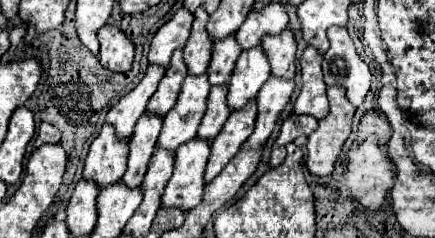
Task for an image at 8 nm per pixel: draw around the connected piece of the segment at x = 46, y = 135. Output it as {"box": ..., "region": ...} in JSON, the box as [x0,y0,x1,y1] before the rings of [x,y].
{"box":[35,123,61,147],"region":[[[41,123],[39,131],[37,131],[37,137],[35,137],[35,147],[41,147],[45,143],[59,143],[59,139],[61,139],[61,133],[55,125]]]}

